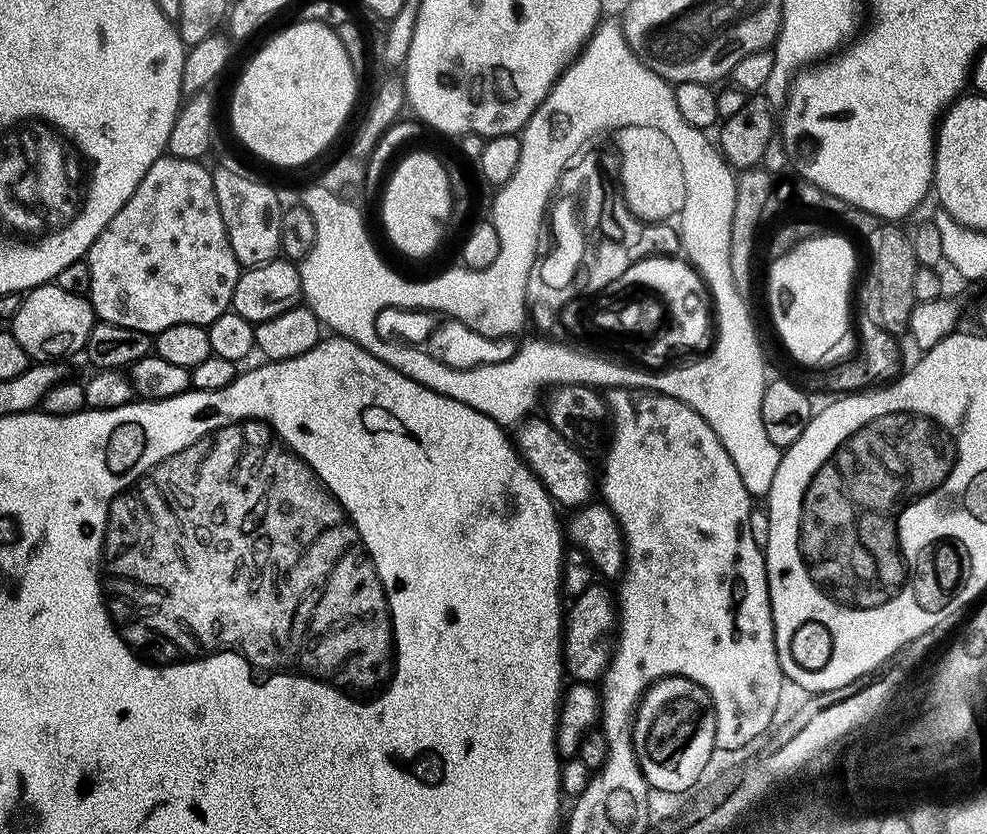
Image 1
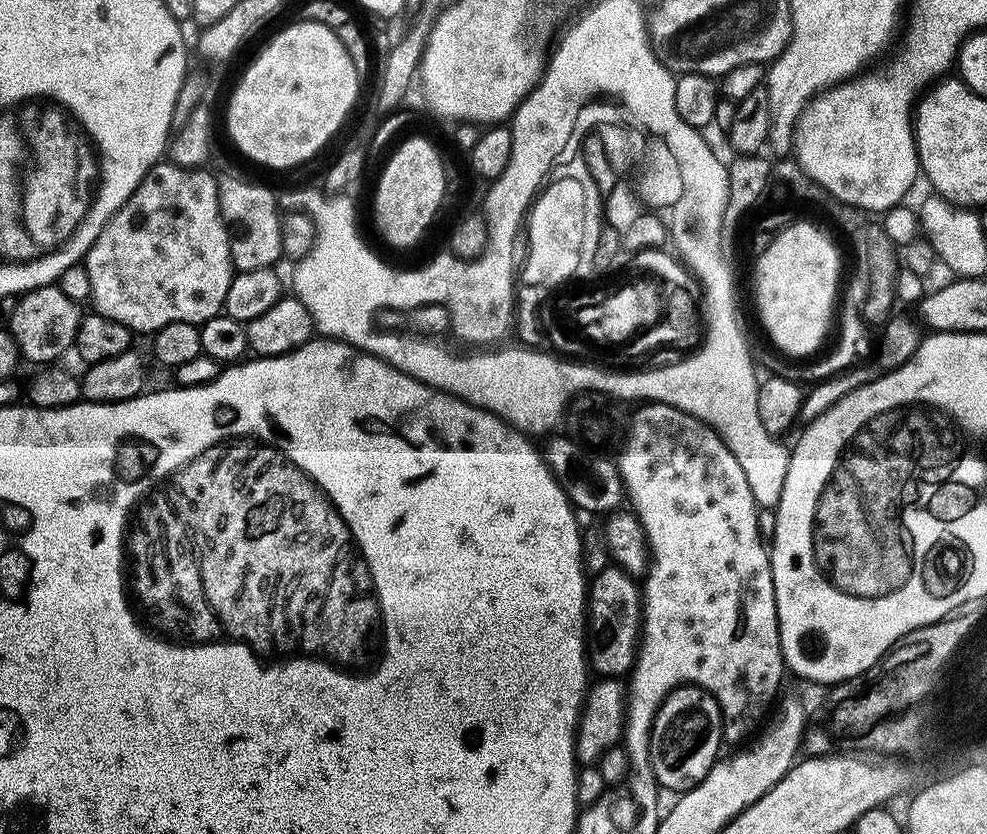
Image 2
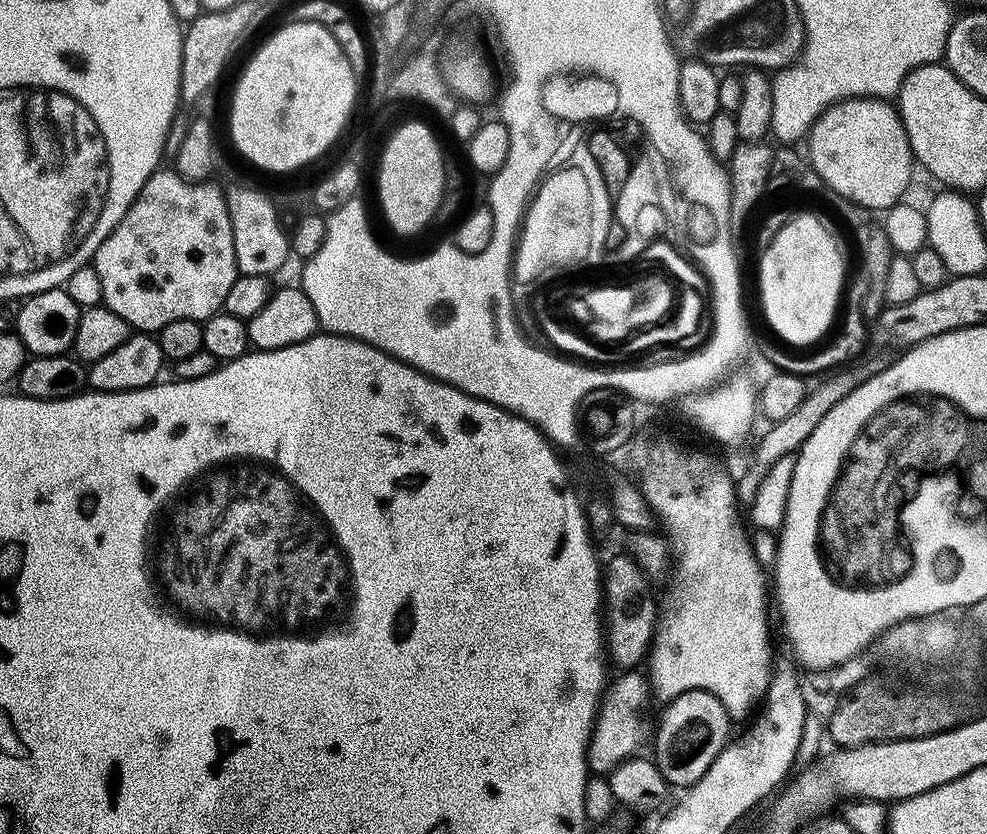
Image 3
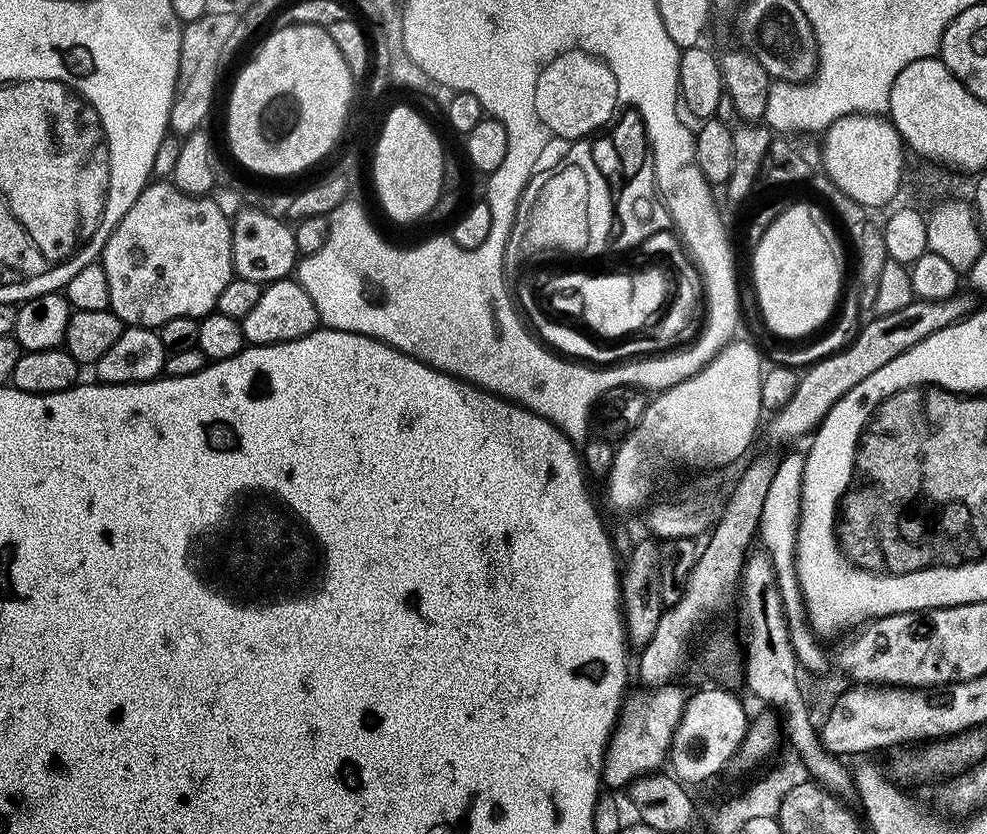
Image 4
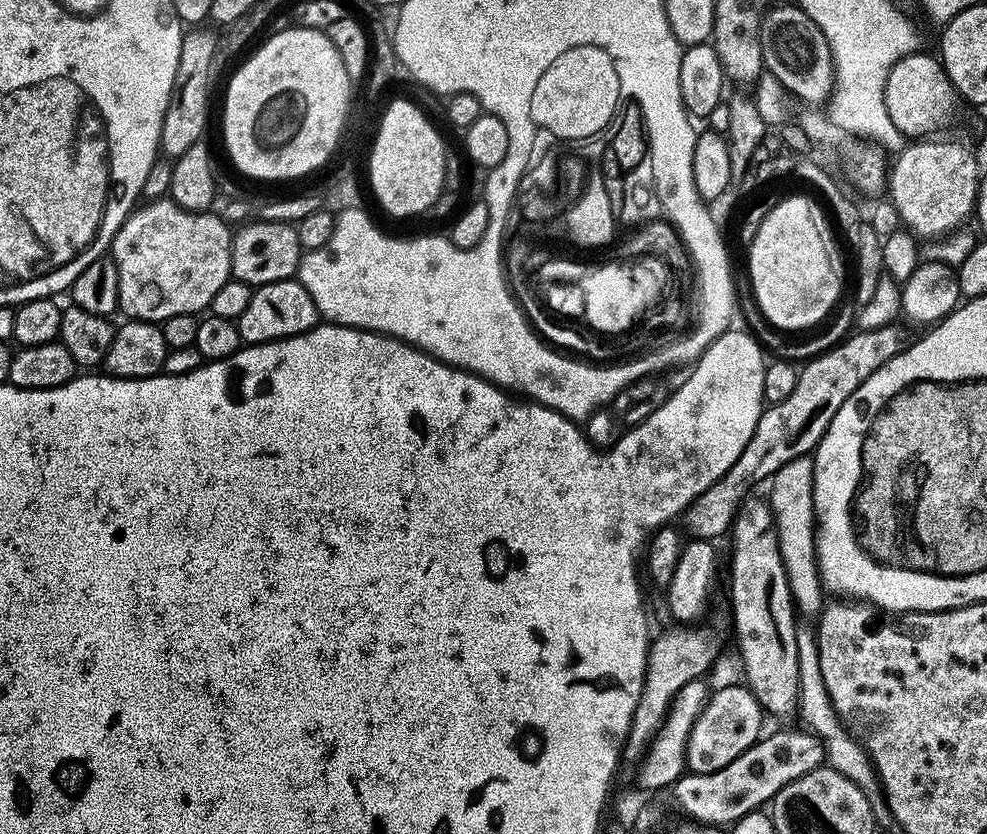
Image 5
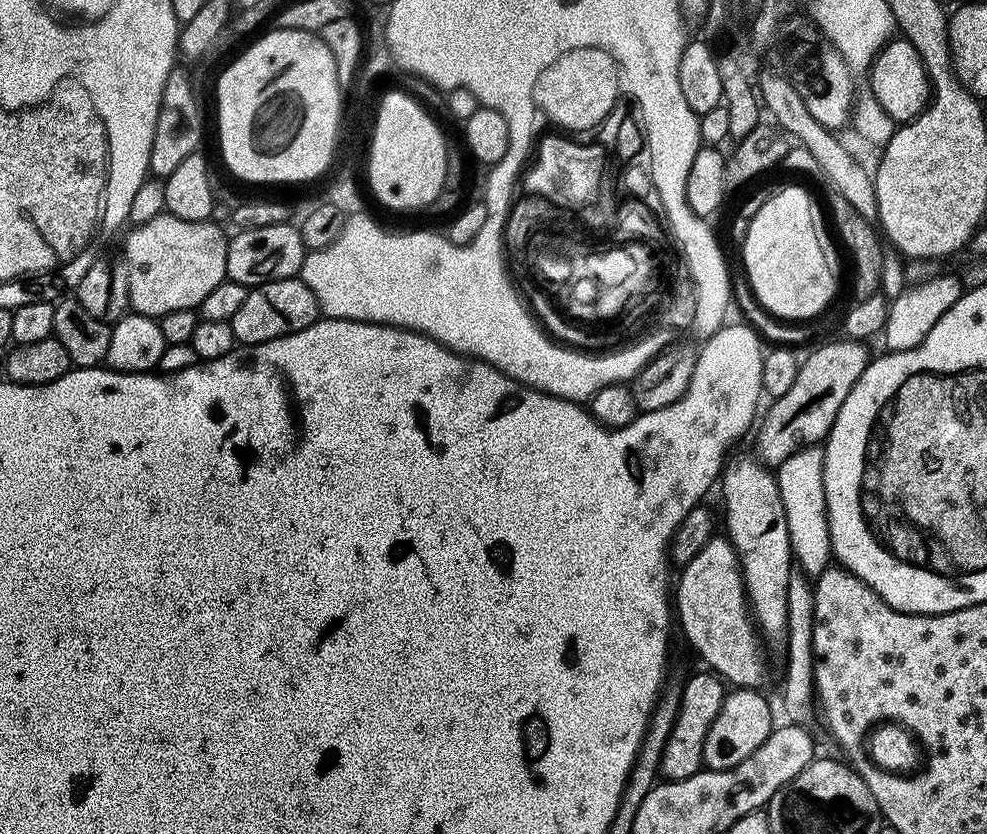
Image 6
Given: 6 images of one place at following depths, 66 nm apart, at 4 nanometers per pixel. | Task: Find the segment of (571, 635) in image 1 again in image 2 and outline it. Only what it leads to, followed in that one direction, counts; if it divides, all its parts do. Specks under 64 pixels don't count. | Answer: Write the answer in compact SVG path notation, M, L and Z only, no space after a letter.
M607 565L589 583L586 622L590 645L589 667L600 678L620 678L635 664L642 623L643 599L639 583L617 565Z

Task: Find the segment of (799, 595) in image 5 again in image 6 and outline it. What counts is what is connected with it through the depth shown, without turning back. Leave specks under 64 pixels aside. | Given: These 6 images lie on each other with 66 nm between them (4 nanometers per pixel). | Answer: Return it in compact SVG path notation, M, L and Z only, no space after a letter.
M820 446L799 448L774 472L776 485L786 510L786 530L790 532L790 546L799 571L809 578L821 576L833 559L828 511L824 494L824 450Z

